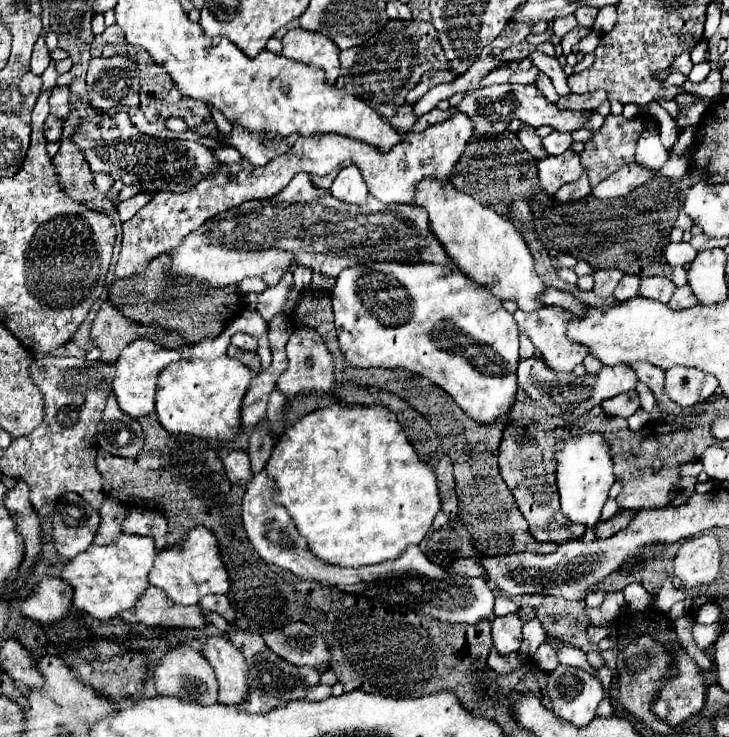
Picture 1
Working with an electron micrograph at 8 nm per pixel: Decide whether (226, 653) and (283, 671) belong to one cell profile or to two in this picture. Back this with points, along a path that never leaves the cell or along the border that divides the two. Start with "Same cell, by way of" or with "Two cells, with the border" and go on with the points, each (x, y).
Two cells, with the border (238, 706), (240, 703), (243, 703), (249, 697), (249, 664), (247, 664), (247, 661), (245, 660), (245, 655), (243, 654), (242, 649)

